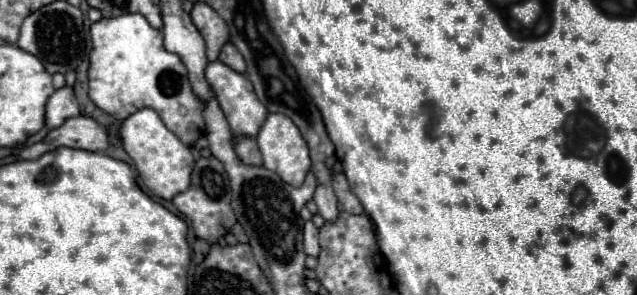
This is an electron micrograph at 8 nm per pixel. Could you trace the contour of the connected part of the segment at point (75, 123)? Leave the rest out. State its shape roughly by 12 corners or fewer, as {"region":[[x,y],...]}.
{"region":[[90,117],[66,119],[22,149],[38,159],[56,147],[104,151],[106,131]]}

